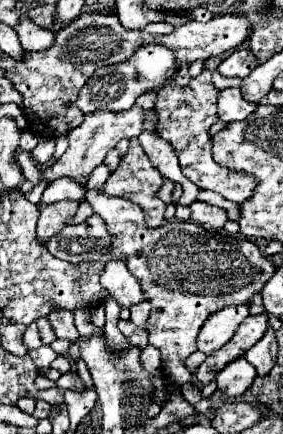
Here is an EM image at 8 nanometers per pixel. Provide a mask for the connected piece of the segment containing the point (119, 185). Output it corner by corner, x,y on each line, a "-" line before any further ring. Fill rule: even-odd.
131,140
131,146
129,146
129,152
121,158
121,164
119,168
107,178
105,186
103,186
103,192
109,194
109,196
117,196
117,198
127,198
127,200
133,200
137,202
139,206
147,213
147,228
159,228
163,224
163,212
165,212
165,202
157,196
159,188
163,186
163,176
159,174
157,168
151,166
149,158
145,156
141,144
135,140

